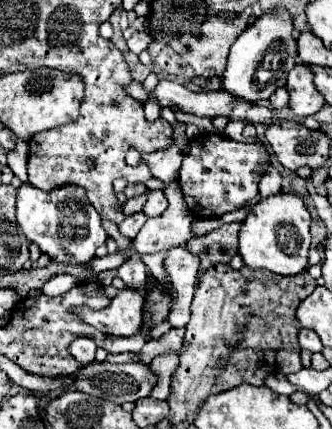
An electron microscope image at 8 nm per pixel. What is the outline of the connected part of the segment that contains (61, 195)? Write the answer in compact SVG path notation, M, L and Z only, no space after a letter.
M22 183L16 197L16 221L28 241L36 243L42 253L48 253L60 263L86 263L94 251L106 241L100 213L90 205L86 189L80 185L62 185L58 189L42 191L30 183Z

